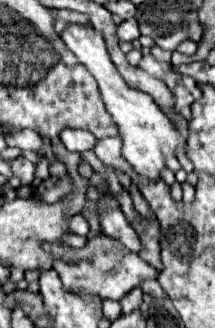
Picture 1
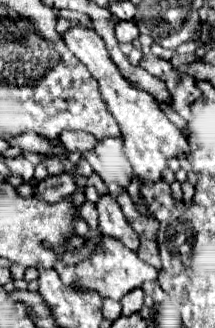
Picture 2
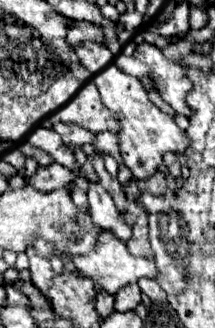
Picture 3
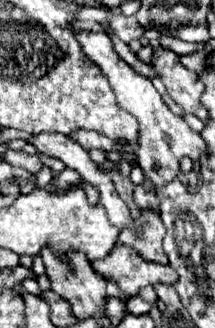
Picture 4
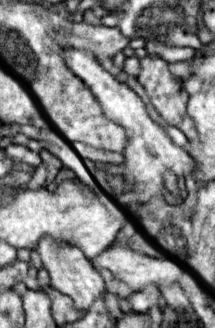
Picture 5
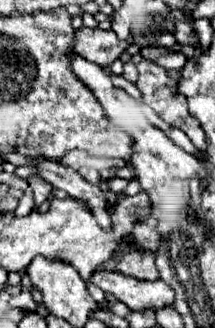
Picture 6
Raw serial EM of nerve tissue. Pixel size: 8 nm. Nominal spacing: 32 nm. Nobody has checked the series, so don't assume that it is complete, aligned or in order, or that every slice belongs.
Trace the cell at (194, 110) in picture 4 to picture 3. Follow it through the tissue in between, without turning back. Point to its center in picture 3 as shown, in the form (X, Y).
(170, 80)

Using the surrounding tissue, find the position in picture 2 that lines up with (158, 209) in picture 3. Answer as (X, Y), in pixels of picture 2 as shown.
(165, 218)

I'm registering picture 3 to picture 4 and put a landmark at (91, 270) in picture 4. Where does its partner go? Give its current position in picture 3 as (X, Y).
(77, 267)

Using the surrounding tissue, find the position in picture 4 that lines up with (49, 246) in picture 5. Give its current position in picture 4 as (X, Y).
(50, 248)

